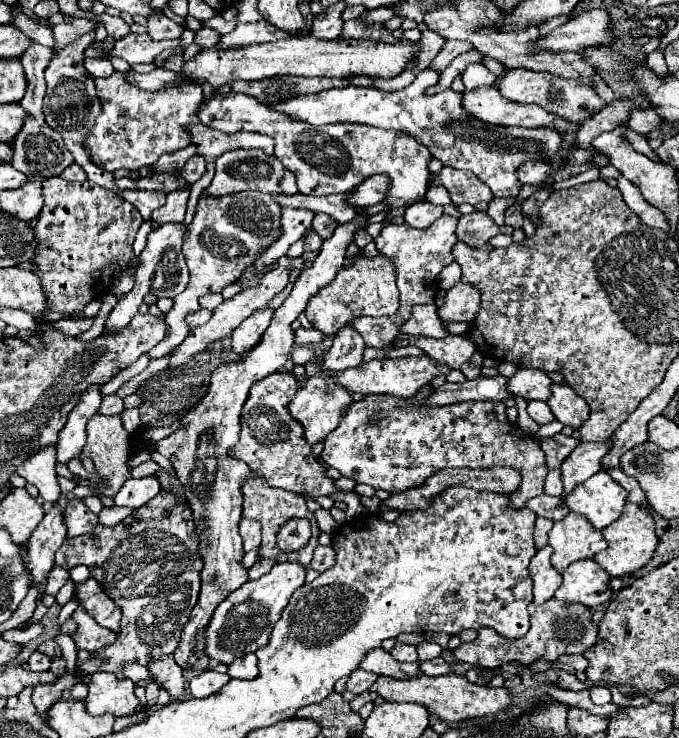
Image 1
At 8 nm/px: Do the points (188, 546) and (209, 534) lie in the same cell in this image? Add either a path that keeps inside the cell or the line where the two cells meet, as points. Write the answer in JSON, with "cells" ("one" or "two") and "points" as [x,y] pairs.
{"cells":"two","points":[[184,626],[189,621],[191,611],[199,598],[201,571],[204,565],[199,553],[199,534],[196,530],[191,508],[186,501]]}

